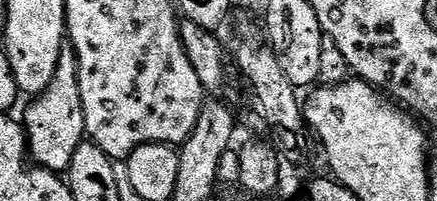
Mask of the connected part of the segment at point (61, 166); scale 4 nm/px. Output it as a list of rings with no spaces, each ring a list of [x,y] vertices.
[[[67,42],[62,46],[51,86],[30,104],[33,105],[23,119],[28,155],[48,172],[64,173],[71,158],[75,158],[75,150],[86,139],[83,98],[79,94],[79,62],[72,44]]]

